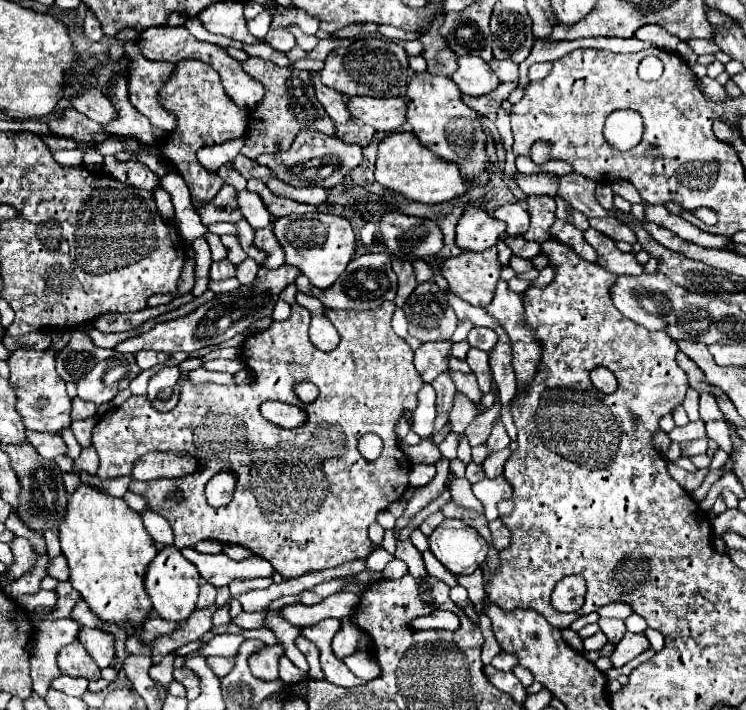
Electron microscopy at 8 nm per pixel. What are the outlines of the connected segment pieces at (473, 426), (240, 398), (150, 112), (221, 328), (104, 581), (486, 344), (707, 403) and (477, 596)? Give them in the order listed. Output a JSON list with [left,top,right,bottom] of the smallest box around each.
[[466,389,502,447],[92,301,424,579],[126,41,176,131],[116,265,300,353],[60,483,158,627],[468,329,498,351],[700,393,724,421],[458,569,484,613]]

